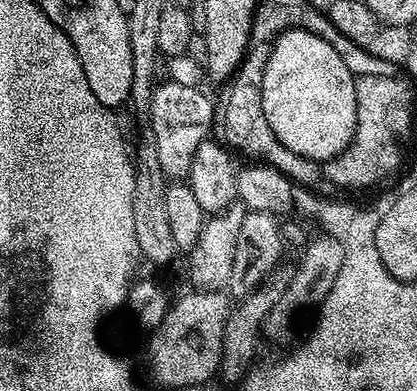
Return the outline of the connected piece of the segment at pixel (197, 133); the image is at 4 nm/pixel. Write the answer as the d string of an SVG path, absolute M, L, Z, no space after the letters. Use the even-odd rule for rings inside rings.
M171 80L160 82L150 101L147 121L157 142L157 157L160 158L164 176L181 179L186 176L197 145L210 134L209 127L215 121L215 103L204 94L202 88L180 85Z

